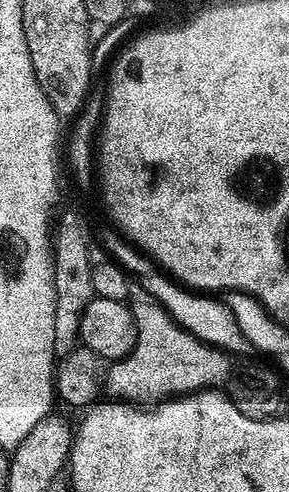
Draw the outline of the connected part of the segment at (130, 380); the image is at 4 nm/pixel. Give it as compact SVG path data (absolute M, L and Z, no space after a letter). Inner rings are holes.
M142 300L135 303L133 301L131 305L133 317L137 320L137 346L123 359L125 381L113 381L110 385L108 382L108 392L125 393L121 399L125 403L141 403L137 401L161 403L166 399L213 391L224 386L231 372L230 354L186 331L173 320L173 316L166 309L162 306L157 309L156 301Z

